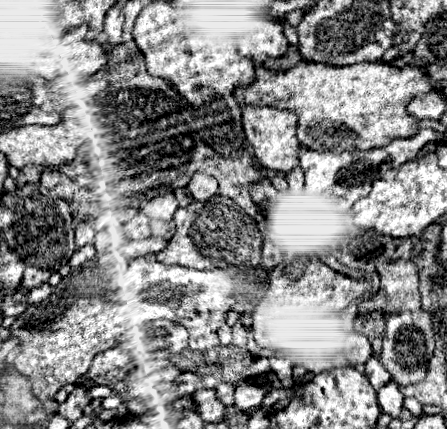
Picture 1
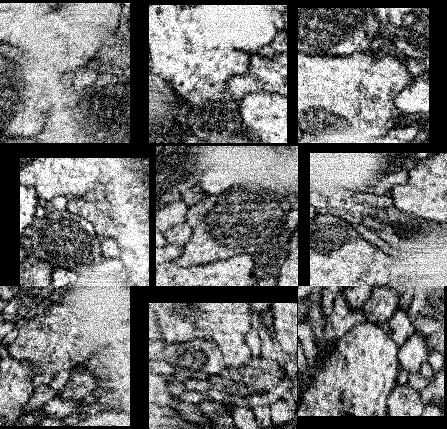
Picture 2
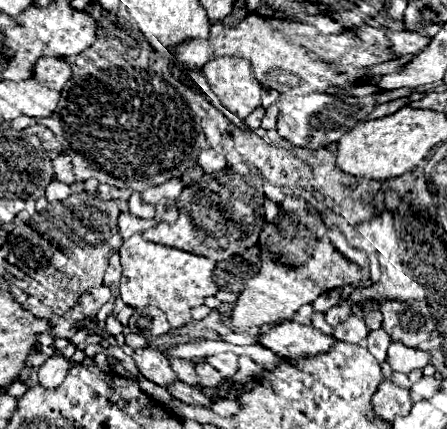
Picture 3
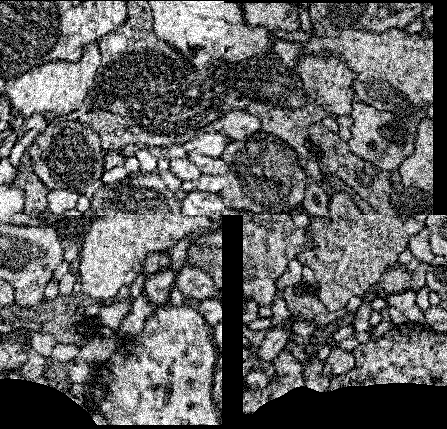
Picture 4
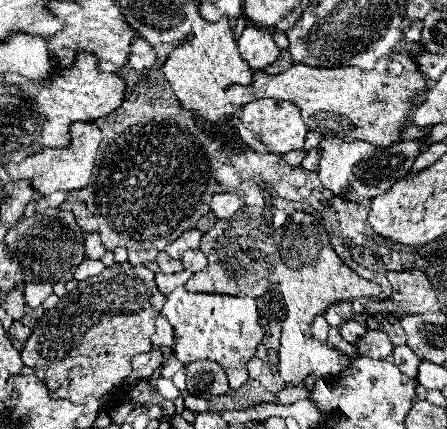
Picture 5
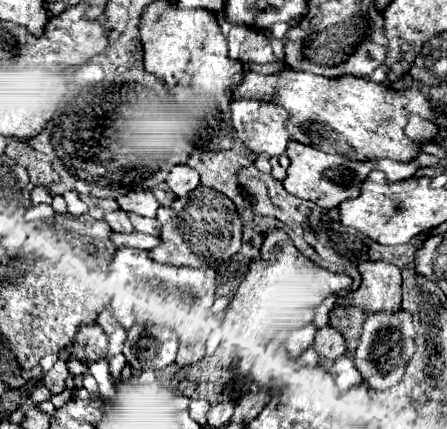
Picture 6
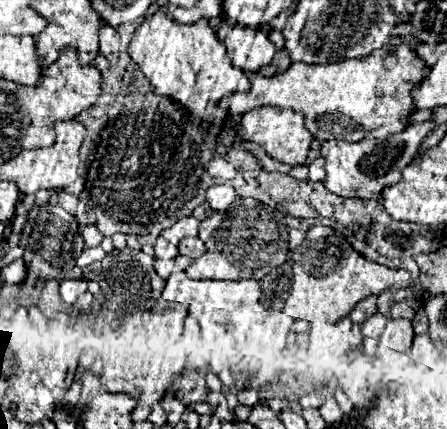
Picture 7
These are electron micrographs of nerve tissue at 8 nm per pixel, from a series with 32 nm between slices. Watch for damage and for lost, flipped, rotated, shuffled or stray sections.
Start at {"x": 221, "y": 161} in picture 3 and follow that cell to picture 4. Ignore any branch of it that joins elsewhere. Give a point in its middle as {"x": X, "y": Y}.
{"x": 240, "y": 124}

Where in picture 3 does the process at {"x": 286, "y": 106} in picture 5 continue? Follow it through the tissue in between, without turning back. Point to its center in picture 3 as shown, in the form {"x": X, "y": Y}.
{"x": 233, "y": 82}

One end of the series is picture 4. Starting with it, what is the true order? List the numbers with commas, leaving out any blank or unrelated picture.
4, 6, 1, 2, 7, 5, 3

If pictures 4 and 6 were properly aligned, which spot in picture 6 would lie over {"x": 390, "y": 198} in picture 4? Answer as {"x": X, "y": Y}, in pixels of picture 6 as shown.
{"x": 326, "y": 235}

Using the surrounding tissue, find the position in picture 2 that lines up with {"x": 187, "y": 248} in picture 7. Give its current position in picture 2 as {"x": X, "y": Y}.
{"x": 175, "y": 236}

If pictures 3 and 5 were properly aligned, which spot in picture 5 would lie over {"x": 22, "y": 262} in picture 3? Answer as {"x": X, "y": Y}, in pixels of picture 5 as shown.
{"x": 56, "y": 344}

